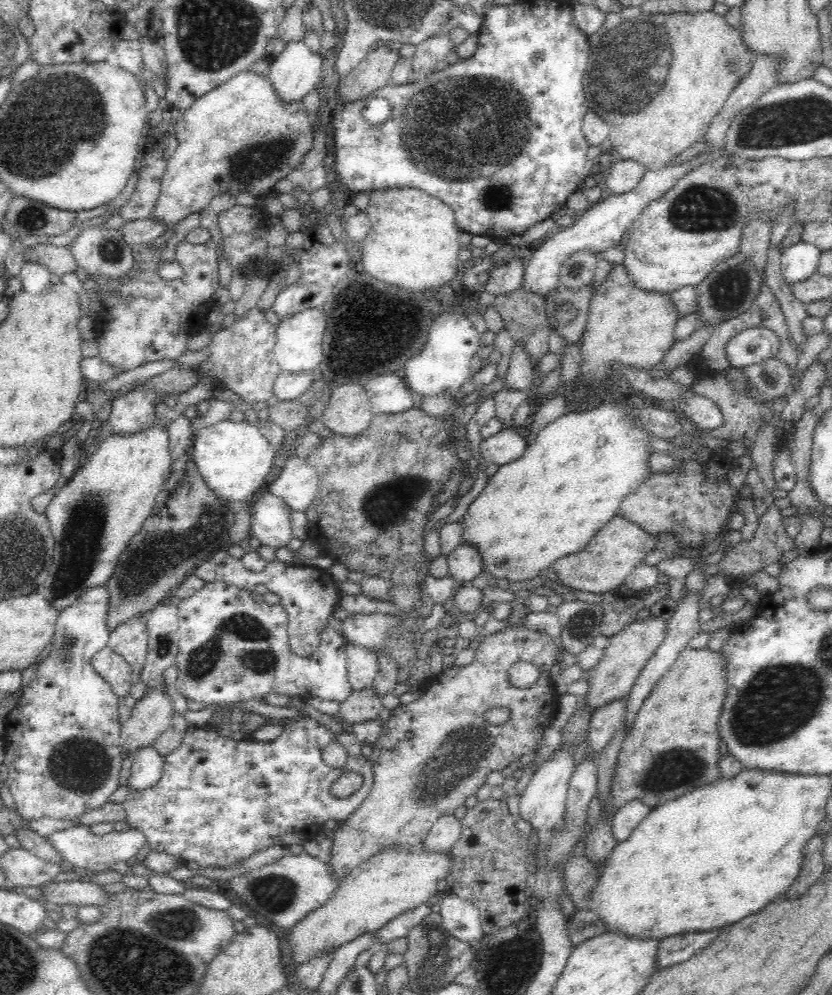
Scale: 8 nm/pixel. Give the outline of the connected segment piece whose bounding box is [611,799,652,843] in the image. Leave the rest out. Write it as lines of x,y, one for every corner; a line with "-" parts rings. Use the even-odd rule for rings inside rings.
640,799
630,800
624,806
621,806
612,818
612,832
613,838
618,842
624,842
630,839
632,831
643,818
651,811
645,802

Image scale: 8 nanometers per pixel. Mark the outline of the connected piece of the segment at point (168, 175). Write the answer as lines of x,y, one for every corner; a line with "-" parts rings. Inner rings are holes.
251,68
200,96
182,113
182,119
175,124
177,147
168,160
160,180
160,196
150,214
150,217
162,221
166,230
175,228
189,214
207,209
218,194
229,192
237,197
241,192
248,192
259,198
272,192
276,182
297,168
313,145
315,117
306,111
302,99
282,104
269,75
257,74

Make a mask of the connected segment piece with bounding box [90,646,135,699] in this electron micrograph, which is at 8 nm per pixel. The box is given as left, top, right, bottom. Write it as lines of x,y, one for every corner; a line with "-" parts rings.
106,646
90,659
92,668
112,687
122,699
135,681
130,665
118,653

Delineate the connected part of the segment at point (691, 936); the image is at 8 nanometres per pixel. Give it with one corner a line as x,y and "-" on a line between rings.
720,927
704,932
687,932
660,940
654,960
655,971
688,960
698,950
706,948
722,930

